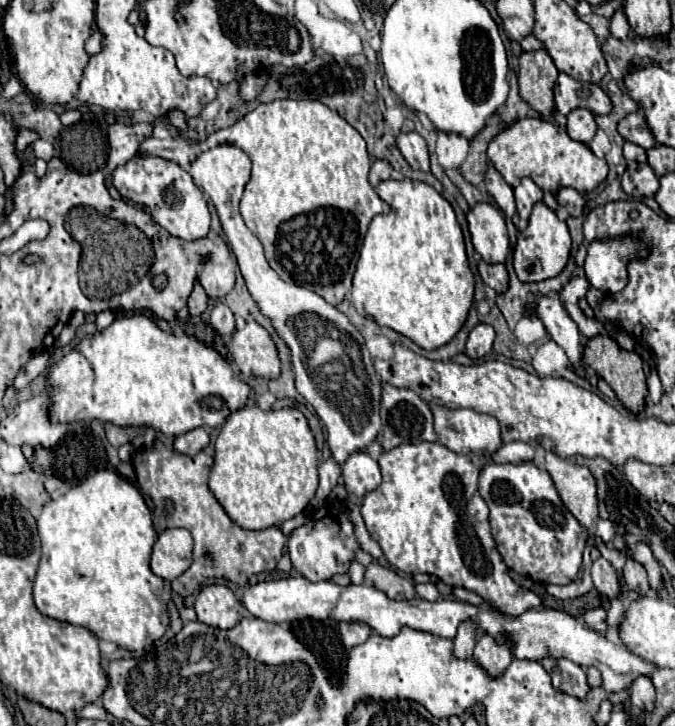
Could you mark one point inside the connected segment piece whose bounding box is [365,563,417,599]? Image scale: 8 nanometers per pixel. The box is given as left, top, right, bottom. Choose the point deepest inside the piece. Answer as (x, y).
(394, 586)

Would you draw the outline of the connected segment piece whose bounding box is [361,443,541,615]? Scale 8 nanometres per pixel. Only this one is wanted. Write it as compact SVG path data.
M409 443L393 447L389 453L379 457L379 467L383 481L381 485L367 493L361 505L361 515L365 519L369 535L381 545L385 559L403 573L429 573L451 587L465 587L483 597L489 605L503 611L505 615L519 615L527 609L541 605L541 599L523 591L511 577L503 563L489 527L489 509L483 503L477 487L479 469L471 463L469 455L459 455L443 447L441 443Z

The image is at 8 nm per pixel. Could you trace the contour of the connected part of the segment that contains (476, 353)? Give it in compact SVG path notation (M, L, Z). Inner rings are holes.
M479 323L467 337L467 349L465 355L471 359L481 359L485 357L491 347L493 347L493 339L495 339L495 331L491 325Z

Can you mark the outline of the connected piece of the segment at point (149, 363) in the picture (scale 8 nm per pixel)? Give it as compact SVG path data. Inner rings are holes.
M131 315L115 319L103 333L97 333L71 353L67 353L49 375L53 387L53 417L61 423L75 423L79 419L99 419L105 423L149 425L167 437L183 435L195 427L221 427L225 419L247 405L253 395L253 387L237 377L231 365L209 345L197 341L191 335L175 337L161 331L149 317Z

